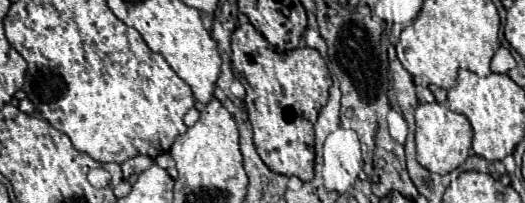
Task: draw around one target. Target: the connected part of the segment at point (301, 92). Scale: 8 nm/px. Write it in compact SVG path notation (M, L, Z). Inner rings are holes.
M246 22L246 24L240 24L240 26L234 30L234 34L232 34L232 72L234 72L234 76L244 84L244 88L246 88L244 104L246 104L246 110L248 110L250 124L252 124L252 128L254 128L254 144L256 144L256 150L258 150L260 158L264 160L264 164L266 164L272 172L276 172L276 174L298 176L302 182L312 180L312 178L314 178L314 124L312 124L312 120L316 118L318 110L326 104L326 100L328 100L328 88L330 88L330 82L332 82L324 58L318 54L318 50L308 48L308 46L306 46L306 48L296 48L296 50L290 50L290 52L278 52L274 46L270 46L270 44L266 42L266 38L264 38L252 24Z

